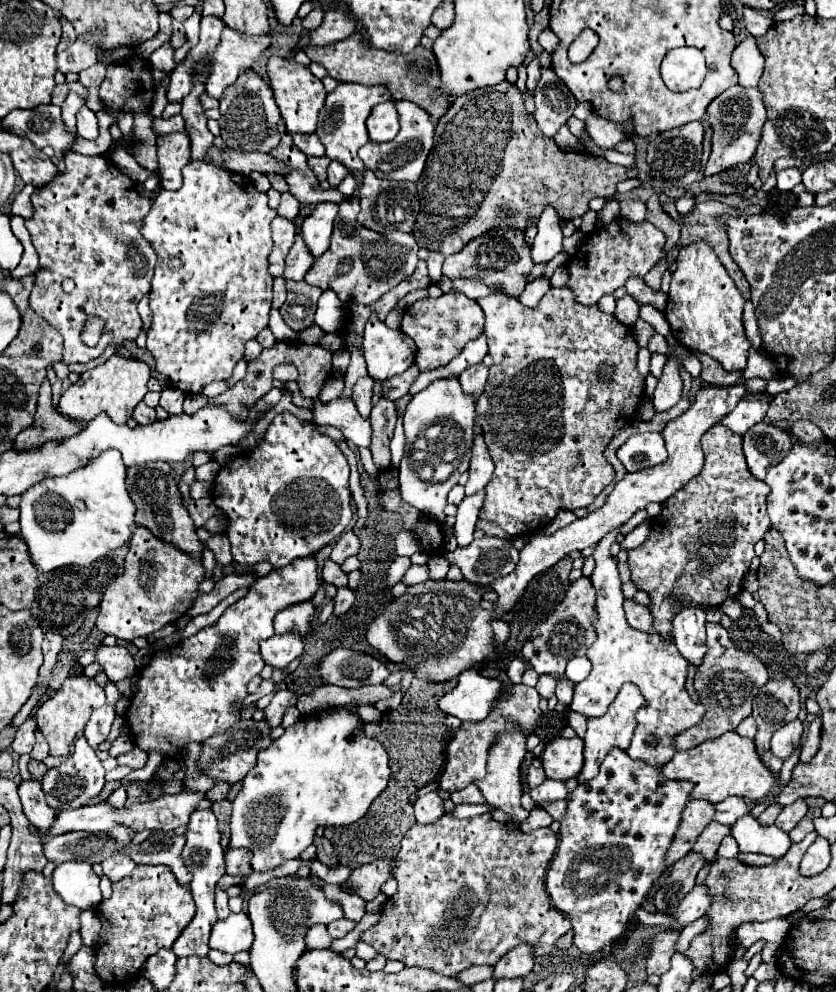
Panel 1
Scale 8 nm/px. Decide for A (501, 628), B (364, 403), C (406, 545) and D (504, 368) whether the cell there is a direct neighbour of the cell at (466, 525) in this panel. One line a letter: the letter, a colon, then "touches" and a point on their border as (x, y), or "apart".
A: apart
B: apart
C: apart
D: touches (482, 503)

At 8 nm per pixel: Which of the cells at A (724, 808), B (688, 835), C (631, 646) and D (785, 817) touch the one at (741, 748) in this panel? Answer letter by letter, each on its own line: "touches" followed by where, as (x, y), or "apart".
A: touches (731, 796)
B: touches (703, 799)
C: touches (669, 760)
D: apart

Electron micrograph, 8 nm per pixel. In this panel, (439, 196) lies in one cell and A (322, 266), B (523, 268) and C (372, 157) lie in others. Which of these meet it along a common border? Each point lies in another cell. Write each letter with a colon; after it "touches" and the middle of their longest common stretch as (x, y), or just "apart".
A: touches (415, 239)
B: touches (483, 233)
C: touches (429, 153)

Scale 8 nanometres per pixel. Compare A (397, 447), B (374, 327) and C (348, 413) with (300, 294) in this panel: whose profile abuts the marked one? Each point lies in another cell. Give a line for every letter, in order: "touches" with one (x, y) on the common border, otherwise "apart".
A: apart
B: apart
C: apart

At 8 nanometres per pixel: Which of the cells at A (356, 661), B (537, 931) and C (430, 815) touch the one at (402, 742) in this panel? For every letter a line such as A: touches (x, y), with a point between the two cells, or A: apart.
A: apart
B: touches (401, 839)
C: touches (414, 809)

